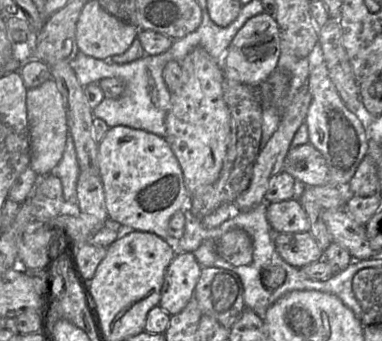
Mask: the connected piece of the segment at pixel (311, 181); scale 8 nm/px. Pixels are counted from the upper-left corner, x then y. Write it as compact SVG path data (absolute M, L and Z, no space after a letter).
M310 143L289 149L284 160L284 170L295 178L300 187L328 184L326 161Z

